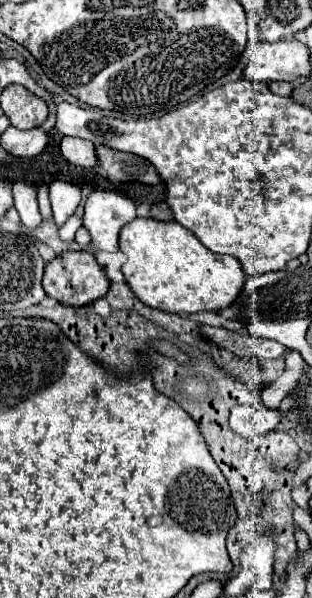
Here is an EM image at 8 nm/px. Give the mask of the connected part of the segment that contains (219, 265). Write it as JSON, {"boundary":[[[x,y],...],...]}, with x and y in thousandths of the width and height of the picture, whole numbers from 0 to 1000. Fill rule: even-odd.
{"boundary":[[[433,363],[381,390],[381,416],[407,430],[388,453],[420,487],[465,510],[529,523],[631,523],[734,513],[772,490],[772,473],[785,473],[785,457],[753,430],[676,423],[612,386],[561,370]]]}

